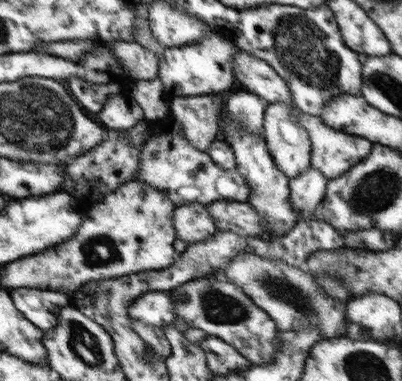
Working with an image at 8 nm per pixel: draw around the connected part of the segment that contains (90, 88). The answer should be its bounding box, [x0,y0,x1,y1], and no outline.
[67,76,121,114]

